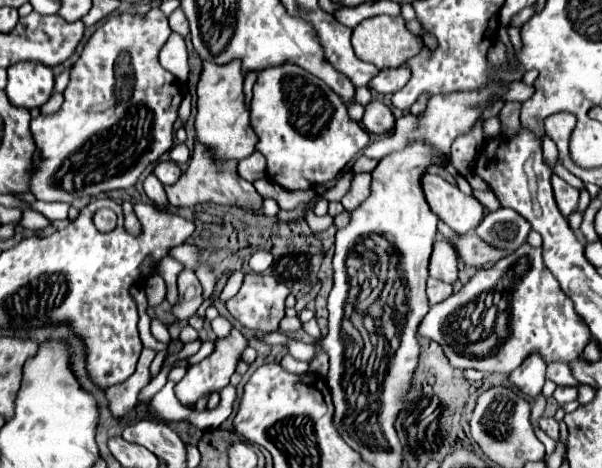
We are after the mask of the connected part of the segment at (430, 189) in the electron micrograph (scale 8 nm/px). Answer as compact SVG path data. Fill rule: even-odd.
M424 173L424 179L420 183L424 187L428 207L432 207L432 213L438 215L438 219L444 221L450 229L468 233L478 227L484 209L474 197L464 195L456 185L432 173Z

